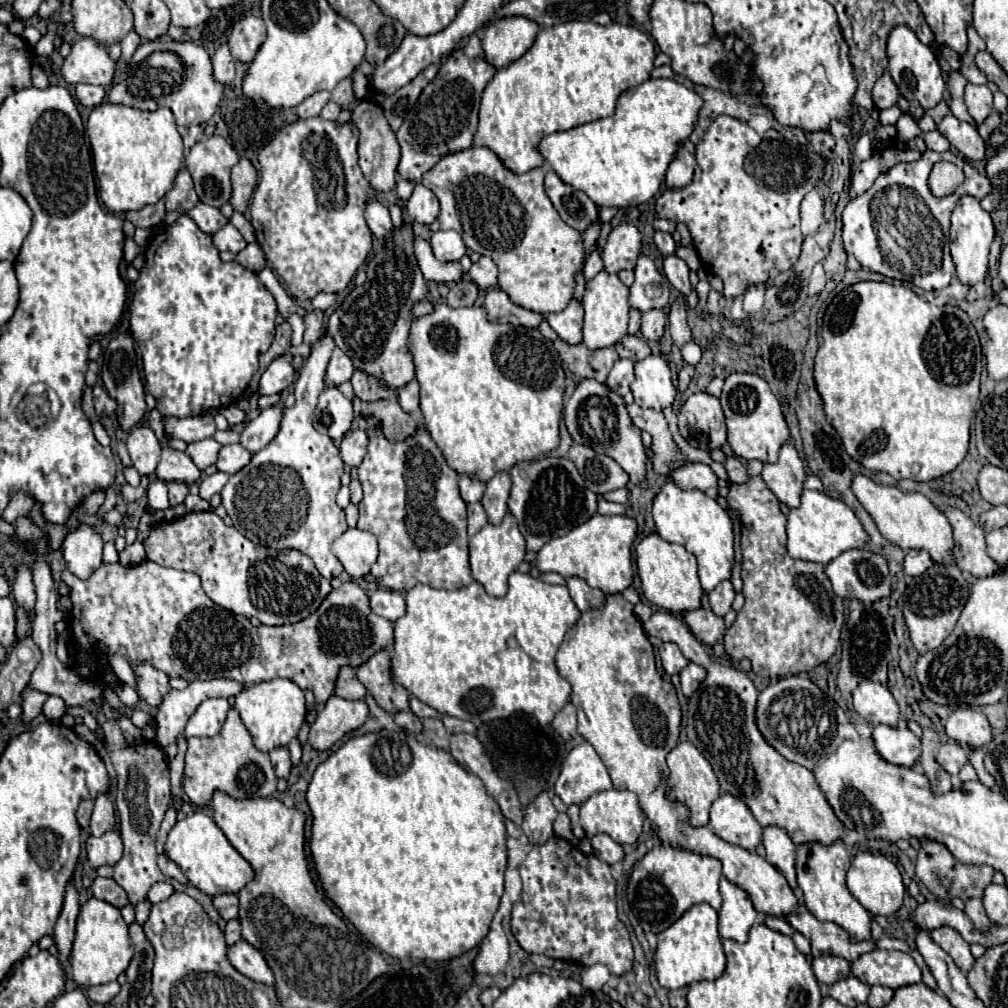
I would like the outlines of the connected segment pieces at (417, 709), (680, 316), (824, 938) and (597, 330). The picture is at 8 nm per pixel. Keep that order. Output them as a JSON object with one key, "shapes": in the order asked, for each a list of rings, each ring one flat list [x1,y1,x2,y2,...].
{"shapes":[[[411,697,409,699,409,705,411,705,411,711,417,715,417,717,421,717,421,719,425,719,425,717,433,717,433,719,441,719,441,715,435,711,435,709,431,709,429,705,425,705,425,703,421,703,417,697]],[[677,299,671,303,671,311,669,311,669,333,671,339,677,347,683,347,687,341,693,339,693,333,687,325,687,315,685,315,685,303,683,299]],[[809,911,799,913,799,915,787,915,785,917,799,933,803,933,807,939,811,939,811,953,813,957,821,955,837,955,853,963,859,959,863,953,869,953,877,947,875,939,863,939,863,941,853,941,849,933,839,927,837,923,823,923,817,921]],[[601,271,585,285,583,295,583,309,585,309,585,323,583,323,583,345,587,349,603,349,615,345,627,333,629,321,629,289,619,281,615,273]]]}

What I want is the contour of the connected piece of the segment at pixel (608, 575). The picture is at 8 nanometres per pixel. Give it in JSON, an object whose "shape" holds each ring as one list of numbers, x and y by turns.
{"shape":[[595,513,589,521,575,527,563,537,551,539,537,553,537,569,547,573,555,571,563,577,581,577,591,587,603,593,623,593,633,585,633,559,631,549,637,539,637,523,625,515,599,515]]}

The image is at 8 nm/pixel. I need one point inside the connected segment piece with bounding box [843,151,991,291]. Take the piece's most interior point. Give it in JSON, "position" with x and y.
{"position":[898,228]}

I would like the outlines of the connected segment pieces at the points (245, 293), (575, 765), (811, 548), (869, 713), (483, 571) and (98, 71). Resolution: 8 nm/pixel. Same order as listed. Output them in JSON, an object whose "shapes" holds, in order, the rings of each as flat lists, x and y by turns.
{"shapes":[[[181,215,167,231,157,235,151,249,135,283,131,333,143,353,145,379,157,399,157,409,169,417,193,417,211,407,219,409,235,403,259,369,259,355,273,343,277,317,273,295,253,271,241,267,237,261,223,261,211,243,211,235,199,233,199,227,187,215]],[[583,741,565,757,559,779,555,783,555,793,563,799,565,805,581,805,593,793,611,787,611,777,597,751,587,741]],[[805,489,801,495,801,507,791,509,787,515,787,551,795,559,827,565,827,561,833,561,835,557,839,557,839,553,851,549,865,549,867,541,869,535,853,509,843,501,819,491]],[[861,681,857,685,853,691,853,707,871,725,885,723,895,727,899,721,897,701,885,685,875,681]],[[511,513,499,525,487,523,477,535,469,539,469,563,473,579,479,581,485,591,493,597,503,597,507,593,507,577,517,569,517,565,525,559,525,539,519,533,517,521]],[[81,37,71,47,71,53,65,57,61,67,61,75,67,83,103,85,105,89,113,85,115,71,117,71,117,61,109,57,105,45,97,43,91,37]]]}

